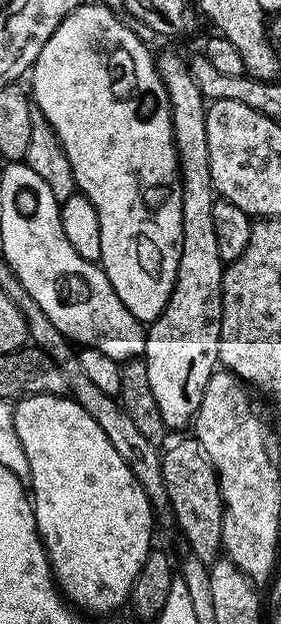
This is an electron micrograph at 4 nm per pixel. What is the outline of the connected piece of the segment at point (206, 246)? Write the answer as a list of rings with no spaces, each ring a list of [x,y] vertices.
[[[166,51],[161,56],[157,56],[158,72],[166,86],[168,93],[168,105],[172,113],[172,129],[174,130],[174,147],[178,151],[178,174],[182,180],[182,248],[180,249],[180,265],[176,269],[176,281],[160,317],[156,317],[154,322],[146,327],[146,350],[144,358],[148,369],[148,381],[152,384],[152,394],[156,397],[156,406],[160,409],[160,417],[164,419],[164,425],[171,432],[178,431],[181,427],[189,428],[193,424],[196,413],[200,409],[200,401],[204,401],[204,389],[208,389],[208,381],[214,376],[216,368],[219,366],[218,350],[220,349],[220,325],[222,324],[222,272],[224,264],[220,257],[220,249],[216,245],[216,232],[212,222],[212,205],[216,198],[214,182],[212,181],[212,169],[210,168],[210,158],[208,157],[208,129],[206,128],[207,100],[203,99],[200,89],[196,86],[196,81],[192,81],[187,60],[181,59],[174,51]]]

